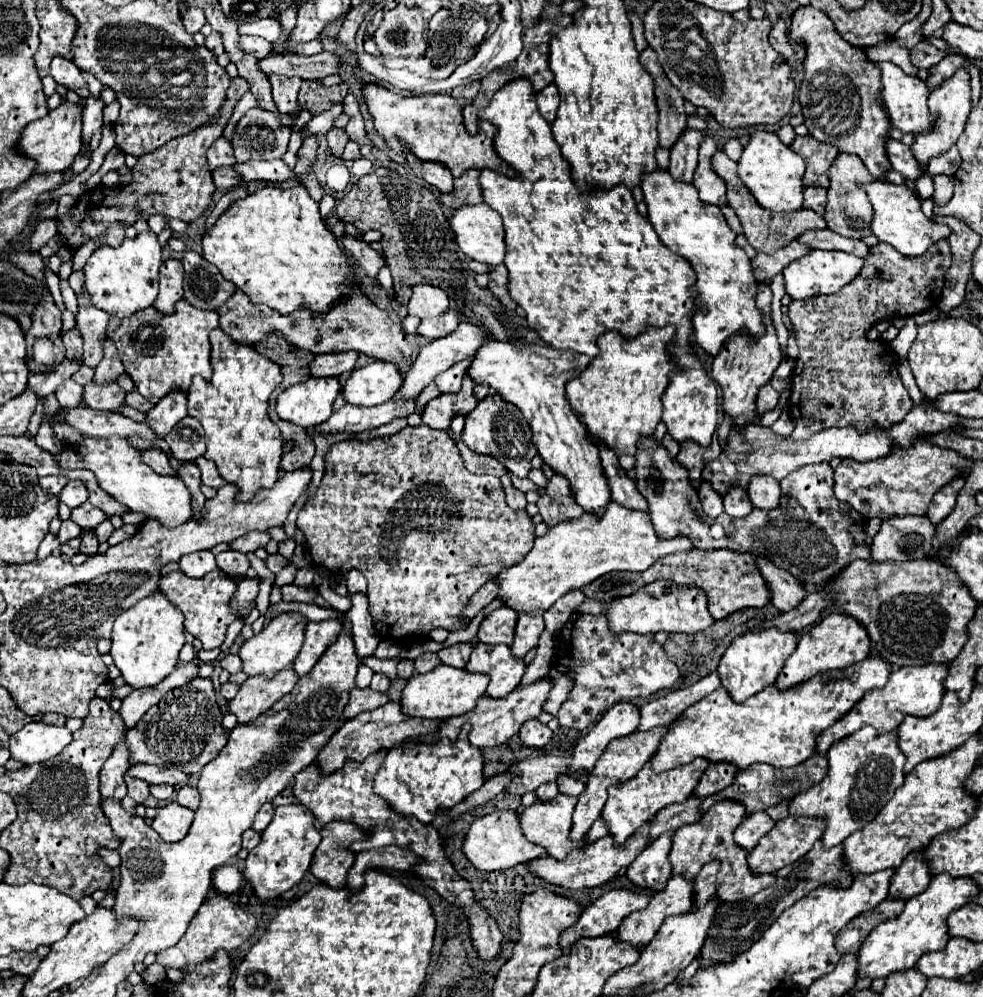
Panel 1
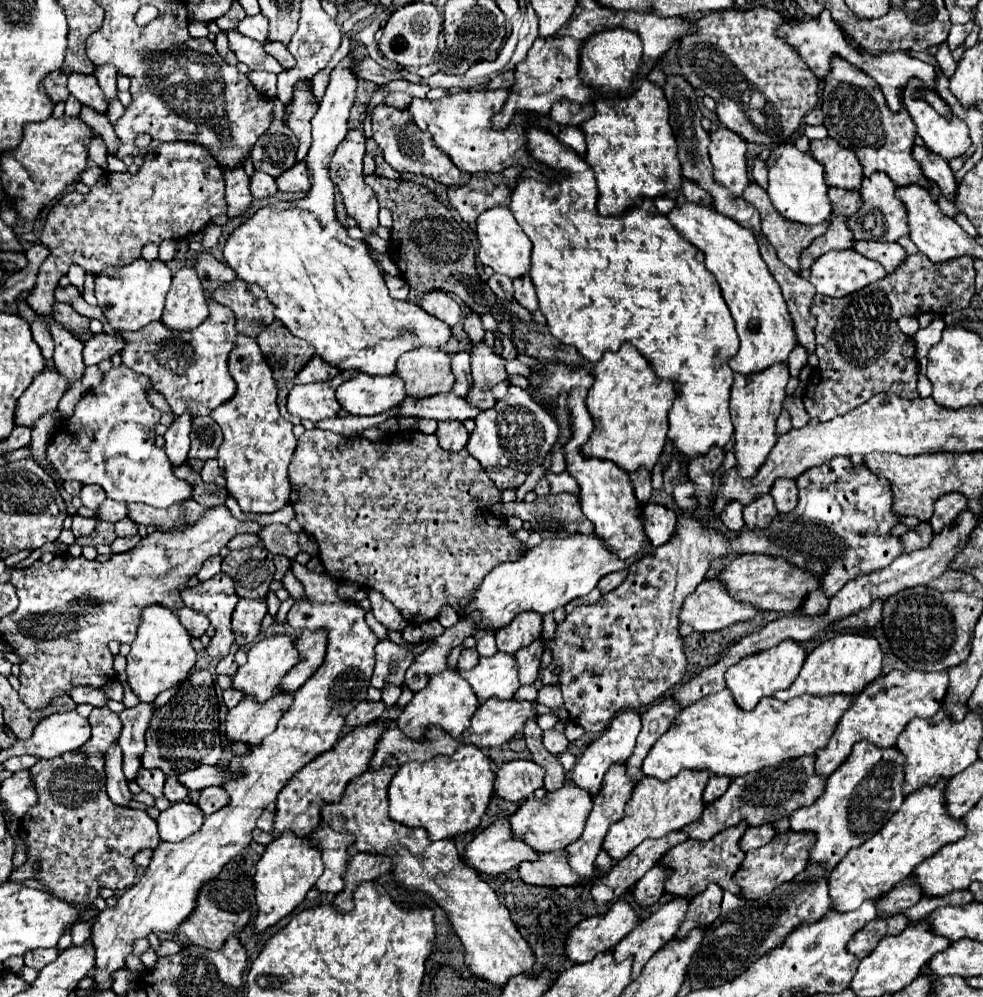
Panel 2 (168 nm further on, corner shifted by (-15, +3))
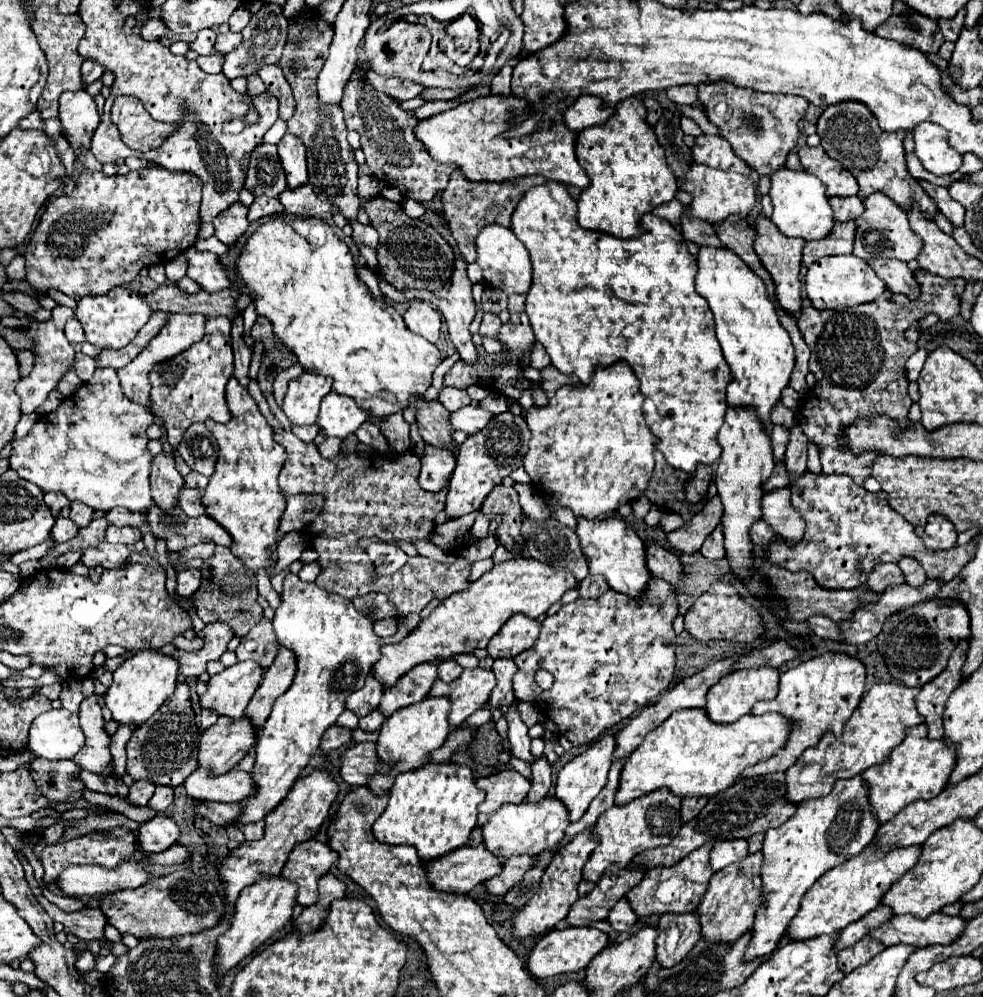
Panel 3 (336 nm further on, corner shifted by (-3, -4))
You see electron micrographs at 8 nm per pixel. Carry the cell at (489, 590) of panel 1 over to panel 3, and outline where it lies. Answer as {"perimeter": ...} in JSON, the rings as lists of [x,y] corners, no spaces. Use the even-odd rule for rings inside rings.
{"perimeter":[[[420,663],[412,667],[406,675],[402,675],[396,681],[396,685],[384,691],[384,697],[378,705],[384,717],[390,717],[400,707],[422,701],[428,695],[436,677],[438,677],[438,663],[424,663],[424,665]]]}

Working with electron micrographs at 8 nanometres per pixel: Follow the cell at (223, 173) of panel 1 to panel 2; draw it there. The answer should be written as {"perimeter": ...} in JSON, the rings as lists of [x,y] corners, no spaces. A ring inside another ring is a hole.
{"perimeter":[[[254,172],[254,176],[250,178],[250,188],[254,198],[270,198],[278,192],[276,180],[272,180],[270,176],[264,176],[264,172]]]}

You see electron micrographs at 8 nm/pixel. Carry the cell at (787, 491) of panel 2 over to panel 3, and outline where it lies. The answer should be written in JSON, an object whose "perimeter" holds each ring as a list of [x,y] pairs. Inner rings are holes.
{"perimeter":[[[790,489],[768,491],[762,497],[762,519],[788,541],[800,541],[804,535],[804,519],[790,505]]]}

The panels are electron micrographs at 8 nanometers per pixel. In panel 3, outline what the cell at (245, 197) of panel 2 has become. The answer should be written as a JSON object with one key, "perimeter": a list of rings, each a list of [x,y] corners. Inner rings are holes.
{"perimeter":[[[240,201],[232,203],[232,207],[228,207],[228,211],[220,215],[220,219],[214,219],[214,235],[222,243],[232,245],[248,229],[246,213],[248,213],[246,205],[242,205]]]}

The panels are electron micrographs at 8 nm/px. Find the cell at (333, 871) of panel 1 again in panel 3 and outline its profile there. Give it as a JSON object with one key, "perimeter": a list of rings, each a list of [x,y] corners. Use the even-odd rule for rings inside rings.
{"perimeter":[[[308,839],[298,843],[282,869],[282,875],[298,883],[298,903],[308,907],[318,899],[318,879],[330,871],[336,863],[338,853],[332,851],[326,843]]]}

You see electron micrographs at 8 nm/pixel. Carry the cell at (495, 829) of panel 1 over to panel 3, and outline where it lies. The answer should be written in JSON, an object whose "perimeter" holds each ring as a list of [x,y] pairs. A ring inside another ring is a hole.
{"perimeter":[[[484,843],[470,847],[464,845],[444,857],[426,863],[432,887],[442,891],[468,893],[476,885],[500,873],[502,861],[484,849]]]}

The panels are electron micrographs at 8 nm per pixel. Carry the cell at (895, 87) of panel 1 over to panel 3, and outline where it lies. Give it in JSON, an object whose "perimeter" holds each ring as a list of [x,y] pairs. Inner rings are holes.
{"perimeter":[[[918,123],[912,129],[920,163],[926,171],[934,175],[954,173],[962,165],[962,155],[948,145],[948,135],[940,125],[934,123]]]}

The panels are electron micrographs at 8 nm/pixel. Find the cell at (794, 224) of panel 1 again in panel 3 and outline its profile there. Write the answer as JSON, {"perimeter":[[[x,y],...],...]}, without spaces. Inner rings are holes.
{"perimeter":[[[756,215],[756,239],[754,239],[754,251],[758,253],[762,265],[768,269],[768,273],[772,275],[774,283],[776,283],[776,297],[780,301],[780,305],[792,313],[794,317],[800,317],[800,309],[802,309],[802,297],[800,297],[800,259],[802,259],[802,247],[804,247],[804,239],[790,239],[786,235],[780,235],[780,231],[776,231],[776,225],[764,215]]]}

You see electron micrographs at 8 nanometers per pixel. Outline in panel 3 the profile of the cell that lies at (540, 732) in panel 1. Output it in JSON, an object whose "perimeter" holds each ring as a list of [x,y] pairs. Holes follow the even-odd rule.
{"perimeter":[[[540,755],[532,765],[532,789],[526,801],[540,801],[548,795],[552,785],[552,765],[548,763],[546,755]]]}

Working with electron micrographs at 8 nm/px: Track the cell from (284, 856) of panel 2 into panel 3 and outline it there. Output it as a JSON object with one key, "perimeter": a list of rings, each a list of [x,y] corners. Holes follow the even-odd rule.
{"perimeter":[[[260,875],[260,879],[240,893],[236,901],[236,913],[232,919],[230,929],[218,937],[218,973],[220,977],[234,967],[238,961],[242,961],[246,955],[256,951],[266,939],[270,939],[278,929],[282,929],[290,917],[292,909],[296,905],[296,883],[282,879],[282,875]]]}

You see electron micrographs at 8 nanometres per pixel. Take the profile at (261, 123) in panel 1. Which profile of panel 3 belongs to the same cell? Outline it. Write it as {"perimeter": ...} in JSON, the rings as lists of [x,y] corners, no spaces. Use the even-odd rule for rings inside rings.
{"perimeter":[[[260,143],[256,151],[252,151],[244,187],[250,189],[256,197],[276,197],[280,191],[288,187],[276,145]]]}

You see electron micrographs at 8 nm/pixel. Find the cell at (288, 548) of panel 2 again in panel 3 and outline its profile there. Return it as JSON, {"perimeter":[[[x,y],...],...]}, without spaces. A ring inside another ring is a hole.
{"perimeter":[[[152,507],[146,513],[148,527],[156,539],[166,541],[170,551],[182,551],[202,541],[214,541],[224,547],[232,547],[232,537],[208,515],[188,517],[180,507],[174,507],[172,513],[164,513],[160,507]]]}

